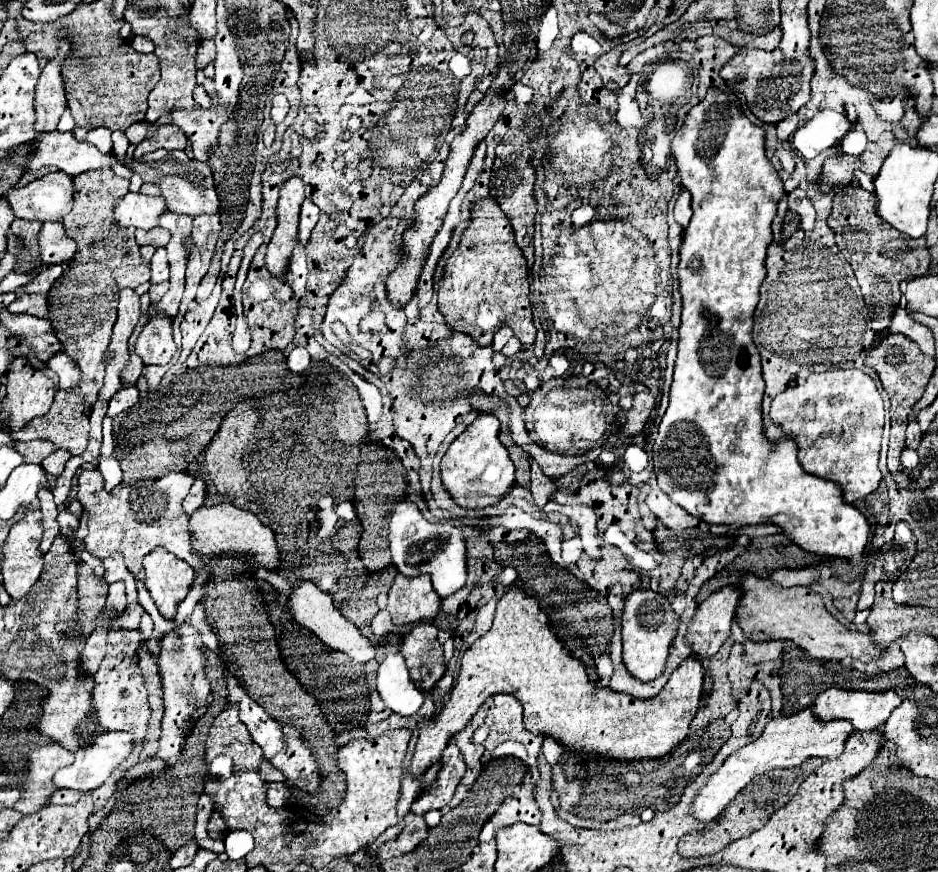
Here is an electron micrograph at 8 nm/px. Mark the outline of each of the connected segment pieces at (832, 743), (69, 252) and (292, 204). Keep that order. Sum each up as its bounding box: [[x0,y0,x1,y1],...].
[[691,707,853,823],[39,223,77,263],[267,175,305,275]]

